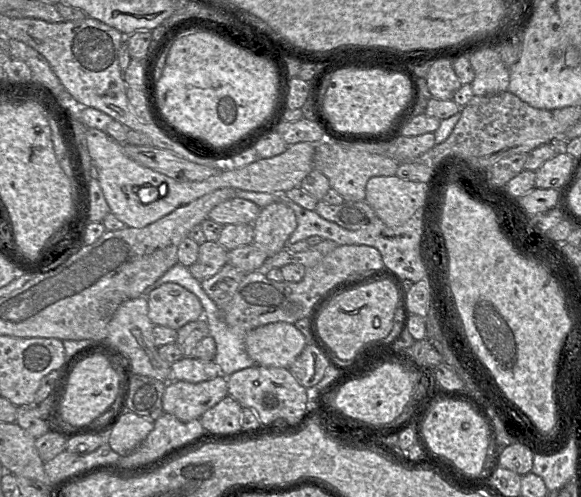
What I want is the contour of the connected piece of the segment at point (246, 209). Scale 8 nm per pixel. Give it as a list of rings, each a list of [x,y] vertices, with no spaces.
[[[234,197],[216,205],[208,218],[221,225],[253,224],[259,216],[261,208],[255,203]]]

